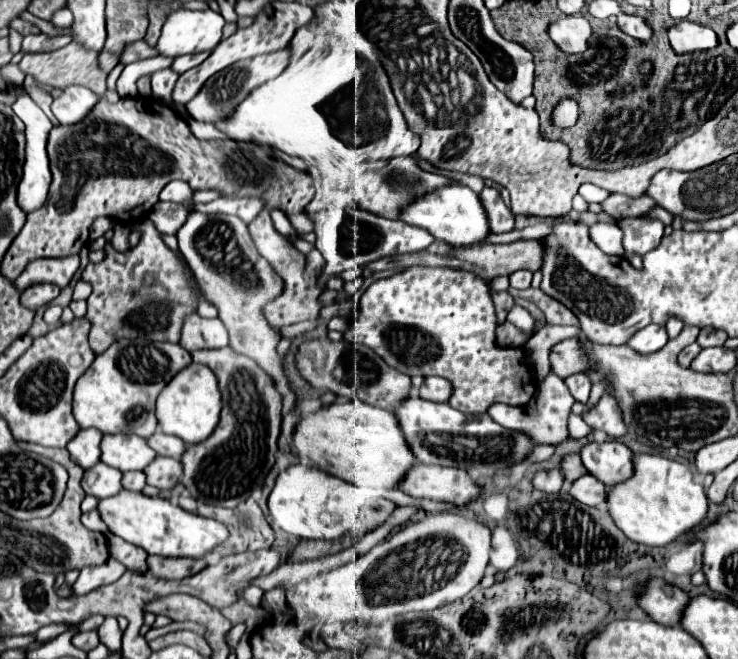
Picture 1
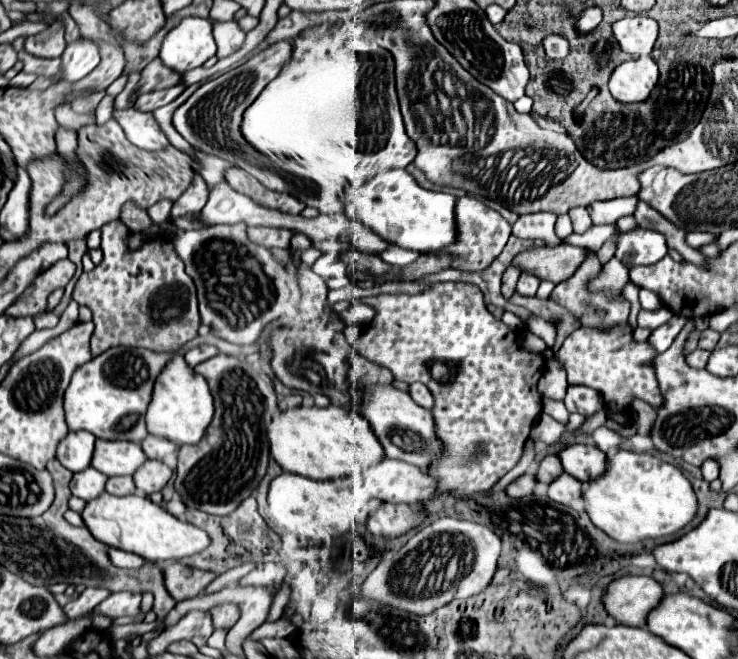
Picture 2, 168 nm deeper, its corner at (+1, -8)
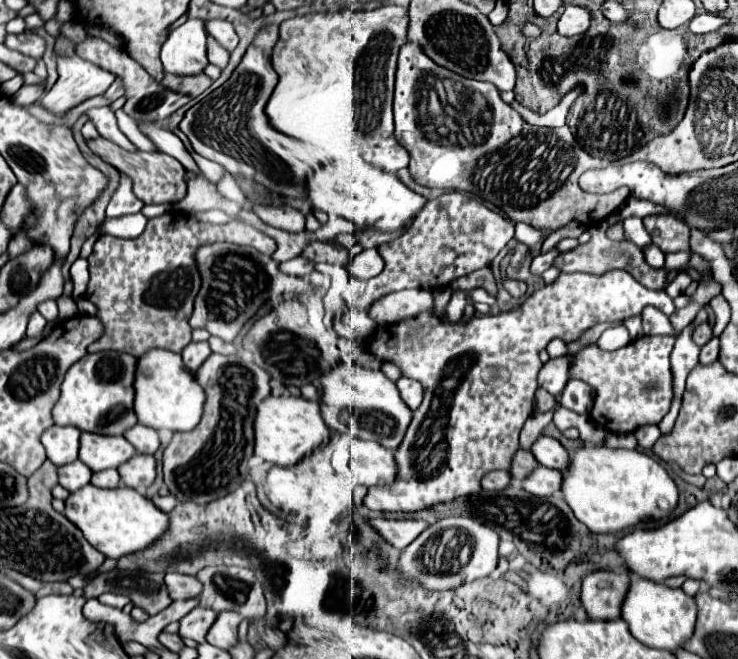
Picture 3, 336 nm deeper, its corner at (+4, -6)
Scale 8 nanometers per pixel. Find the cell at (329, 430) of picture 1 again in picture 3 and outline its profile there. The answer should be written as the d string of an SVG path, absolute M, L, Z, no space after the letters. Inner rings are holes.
M267 396L259 406L253 422L255 430L255 456L277 464L277 466L291 466L297 464L303 456L313 452L313 448L319 448L325 440L329 440L331 430L321 420L319 404L295 398L295 396Z

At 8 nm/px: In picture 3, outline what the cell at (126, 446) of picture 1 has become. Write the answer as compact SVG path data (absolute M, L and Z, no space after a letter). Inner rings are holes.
M81 432L79 440L79 460L99 472L105 468L117 468L129 456L135 454L135 448L123 436L97 436Z

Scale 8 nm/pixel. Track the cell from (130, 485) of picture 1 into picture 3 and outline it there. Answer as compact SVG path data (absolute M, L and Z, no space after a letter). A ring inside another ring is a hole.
M109 468L109 470L101 470L101 472L93 472L91 484L97 488L117 488L119 486L117 470Z

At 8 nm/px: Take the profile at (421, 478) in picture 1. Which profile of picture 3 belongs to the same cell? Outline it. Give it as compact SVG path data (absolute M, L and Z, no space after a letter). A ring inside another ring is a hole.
M353 438L349 446L349 470L357 484L371 488L389 484L397 474L397 464L393 460L393 452L381 444Z

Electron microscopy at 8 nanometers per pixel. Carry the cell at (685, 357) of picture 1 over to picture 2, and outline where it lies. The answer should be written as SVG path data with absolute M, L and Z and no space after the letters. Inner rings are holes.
M696 348L696 350L692 350L692 352L686 356L686 364L692 366L692 368L704 368L708 356L710 356L708 350L700 350L700 348Z

